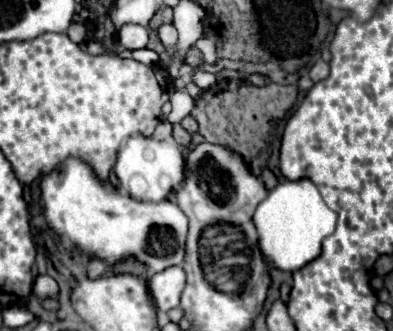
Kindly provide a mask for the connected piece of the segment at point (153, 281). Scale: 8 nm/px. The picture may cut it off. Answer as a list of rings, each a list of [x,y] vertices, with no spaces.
[[[180,266],[166,268],[148,280],[148,288],[156,302],[156,308],[162,312],[168,312],[180,304],[184,286],[186,286],[186,272]]]

